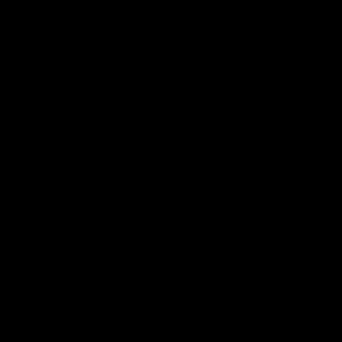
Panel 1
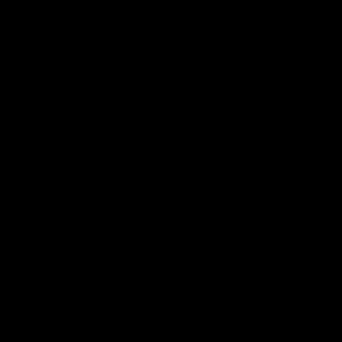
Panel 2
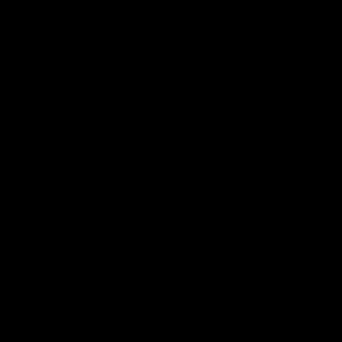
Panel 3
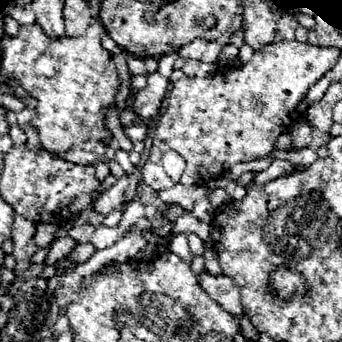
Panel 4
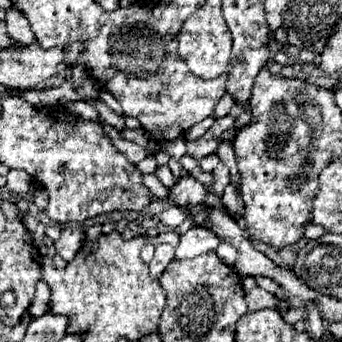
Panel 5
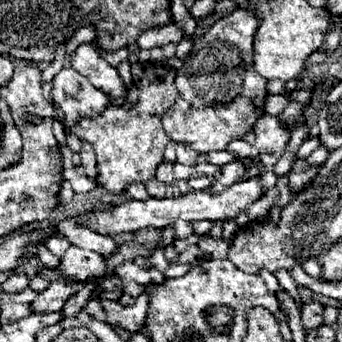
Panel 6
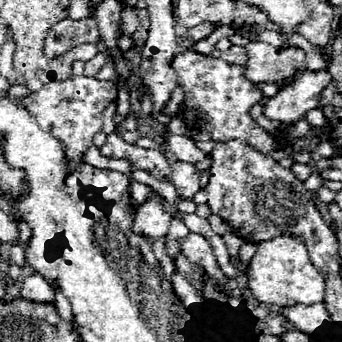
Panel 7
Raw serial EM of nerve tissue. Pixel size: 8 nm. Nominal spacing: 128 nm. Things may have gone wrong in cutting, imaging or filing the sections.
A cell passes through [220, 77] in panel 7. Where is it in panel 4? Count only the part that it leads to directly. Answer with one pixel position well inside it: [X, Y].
[73, 80]

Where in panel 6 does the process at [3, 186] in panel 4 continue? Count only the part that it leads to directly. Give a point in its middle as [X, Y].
[220, 95]

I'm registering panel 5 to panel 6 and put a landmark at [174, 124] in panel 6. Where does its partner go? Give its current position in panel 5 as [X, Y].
[152, 273]

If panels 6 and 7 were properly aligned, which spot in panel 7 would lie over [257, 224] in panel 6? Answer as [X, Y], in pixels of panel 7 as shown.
[123, 203]

